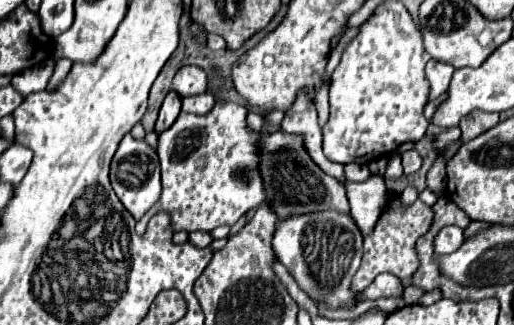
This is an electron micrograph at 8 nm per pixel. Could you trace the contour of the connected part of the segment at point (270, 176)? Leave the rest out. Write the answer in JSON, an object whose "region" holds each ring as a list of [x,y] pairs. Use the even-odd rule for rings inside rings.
{"region":[[[273,132],[261,134],[261,176],[265,182],[267,192],[267,204],[279,214],[279,220],[293,216],[293,214],[305,214],[305,212],[317,212],[317,210],[339,210],[349,212],[349,202],[345,196],[345,188],[339,180],[333,176],[327,176],[307,154],[303,148],[303,142],[299,136],[291,136],[287,132]]]}

